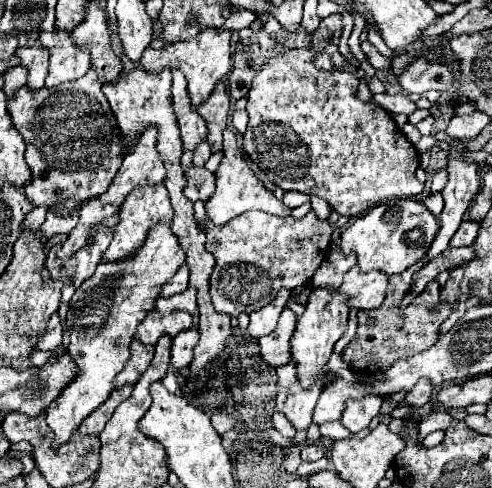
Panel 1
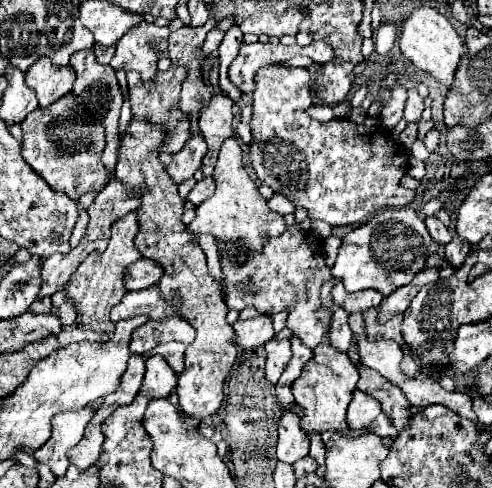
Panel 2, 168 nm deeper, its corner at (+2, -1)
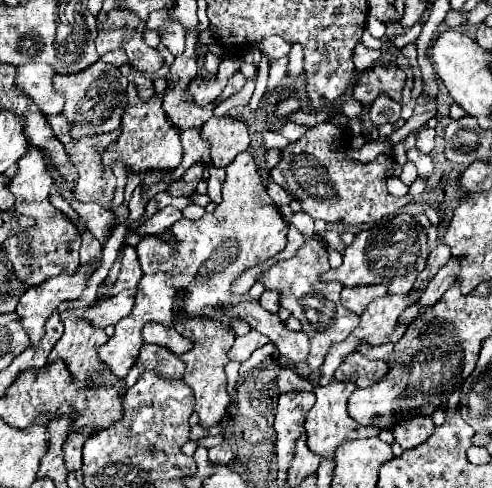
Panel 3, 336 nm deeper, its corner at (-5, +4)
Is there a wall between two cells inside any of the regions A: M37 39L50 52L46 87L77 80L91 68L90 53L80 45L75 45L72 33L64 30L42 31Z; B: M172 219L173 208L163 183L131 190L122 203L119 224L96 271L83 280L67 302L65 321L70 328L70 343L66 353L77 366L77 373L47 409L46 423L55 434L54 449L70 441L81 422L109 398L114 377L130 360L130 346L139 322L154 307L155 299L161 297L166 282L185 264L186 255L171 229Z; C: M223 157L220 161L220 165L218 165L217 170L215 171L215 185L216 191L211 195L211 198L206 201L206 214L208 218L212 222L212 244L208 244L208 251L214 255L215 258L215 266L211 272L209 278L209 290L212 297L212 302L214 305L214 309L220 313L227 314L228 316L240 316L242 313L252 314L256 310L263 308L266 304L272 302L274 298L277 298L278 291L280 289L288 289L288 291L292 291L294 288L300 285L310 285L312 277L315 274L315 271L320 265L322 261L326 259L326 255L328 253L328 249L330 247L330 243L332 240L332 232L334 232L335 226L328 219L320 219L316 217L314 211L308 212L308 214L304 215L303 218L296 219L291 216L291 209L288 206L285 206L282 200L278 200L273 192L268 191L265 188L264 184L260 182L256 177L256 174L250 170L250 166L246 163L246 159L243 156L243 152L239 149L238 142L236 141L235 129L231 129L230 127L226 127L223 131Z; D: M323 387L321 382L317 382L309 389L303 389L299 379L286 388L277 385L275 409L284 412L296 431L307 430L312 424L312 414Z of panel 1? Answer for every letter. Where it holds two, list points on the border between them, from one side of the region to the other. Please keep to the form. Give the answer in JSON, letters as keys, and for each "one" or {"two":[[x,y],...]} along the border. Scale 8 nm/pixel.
{"A":"one","B":{"two":[[170,223],[163,220],[158,221],[147,232],[140,245],[121,260],[101,261]]},"C":{"two":[[290,216],[275,216],[261,209],[249,209],[232,217],[225,224],[212,222]]},"D":"one"}

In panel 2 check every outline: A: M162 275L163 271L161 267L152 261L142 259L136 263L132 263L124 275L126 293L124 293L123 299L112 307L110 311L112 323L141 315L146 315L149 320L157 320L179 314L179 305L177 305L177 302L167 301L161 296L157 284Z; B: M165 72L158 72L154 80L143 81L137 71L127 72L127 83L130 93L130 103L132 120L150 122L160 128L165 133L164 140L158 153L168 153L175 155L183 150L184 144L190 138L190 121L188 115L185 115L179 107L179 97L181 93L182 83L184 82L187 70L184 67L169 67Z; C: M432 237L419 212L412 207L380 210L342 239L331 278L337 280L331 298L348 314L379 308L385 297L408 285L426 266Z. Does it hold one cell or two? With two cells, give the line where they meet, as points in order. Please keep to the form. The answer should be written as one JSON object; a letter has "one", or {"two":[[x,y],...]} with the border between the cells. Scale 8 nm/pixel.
{"A":{"two":[[156,285],[141,288],[126,291]]},"B":"one","C":{"two":[[337,282],[339,281],[350,292],[357,289],[374,289],[384,297]]}}

